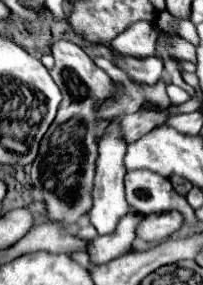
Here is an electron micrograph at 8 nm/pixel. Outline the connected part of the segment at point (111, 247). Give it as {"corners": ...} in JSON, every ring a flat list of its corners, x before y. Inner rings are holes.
{"corners":[[130,212,126,214,120,222,118,222,118,228,114,234,108,234,108,236,98,236,96,240,92,240,88,244,88,254,90,254,90,262,92,266,98,266,98,264,106,264,122,254,126,254,130,250,130,244,132,240,136,238,134,234,134,228,136,224,142,220,140,214,136,212]]}

